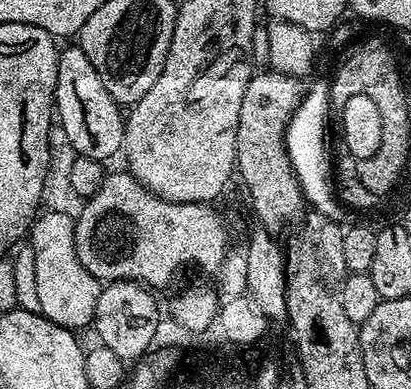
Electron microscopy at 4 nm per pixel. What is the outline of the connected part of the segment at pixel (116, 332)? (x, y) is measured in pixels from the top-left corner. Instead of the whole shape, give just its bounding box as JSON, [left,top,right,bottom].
[92,280,159,362]

